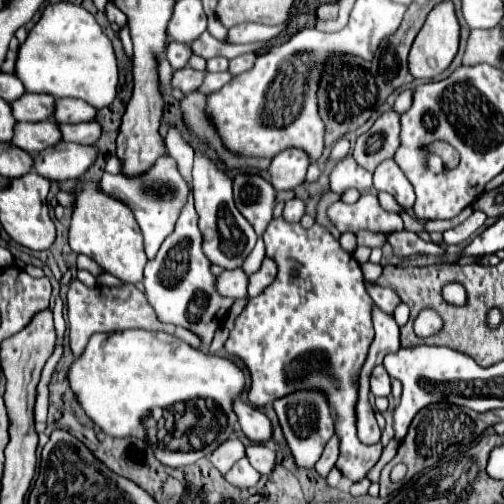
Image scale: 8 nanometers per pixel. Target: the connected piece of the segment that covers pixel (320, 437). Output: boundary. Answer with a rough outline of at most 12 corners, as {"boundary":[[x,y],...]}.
{"boundary":[[313,390],[275,400],[299,468],[313,468],[335,434],[325,396]]}

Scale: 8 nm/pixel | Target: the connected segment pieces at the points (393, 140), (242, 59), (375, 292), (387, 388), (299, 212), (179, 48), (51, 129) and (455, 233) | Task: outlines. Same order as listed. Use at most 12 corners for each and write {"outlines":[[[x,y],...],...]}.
{"outlines":[[[383,112],[353,158],[373,172],[399,146],[399,114]],[[241,54],[229,60],[227,72],[237,74],[249,70],[255,54]],[[365,281],[374,303],[393,314],[401,302],[393,290]],[[383,366],[371,374],[371,394],[389,396],[391,382]],[[303,200],[285,202],[285,222],[299,222],[305,214]],[[171,42],[165,56],[171,68],[187,66],[191,48]],[[53,118],[15,124],[13,144],[29,154],[61,140]],[[475,210],[463,224],[443,232],[445,244],[461,244],[483,224]]]}

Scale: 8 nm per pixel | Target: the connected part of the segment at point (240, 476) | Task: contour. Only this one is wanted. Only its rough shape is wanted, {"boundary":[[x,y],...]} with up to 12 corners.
{"boundary":[[247,458],[225,476],[237,488],[255,486],[261,478]]}

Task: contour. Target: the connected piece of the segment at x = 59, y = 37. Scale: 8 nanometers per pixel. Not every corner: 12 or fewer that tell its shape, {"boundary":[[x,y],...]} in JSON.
{"boundary":[[49,4],[19,46],[27,92],[117,94],[111,40],[83,6]]}

